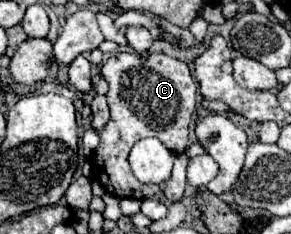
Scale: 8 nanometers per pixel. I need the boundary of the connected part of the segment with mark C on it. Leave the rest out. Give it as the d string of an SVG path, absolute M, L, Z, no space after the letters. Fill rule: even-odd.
M114 53L102 65L102 77L108 81L110 91L106 95L110 107L110 121L100 135L100 145L94 151L92 175L114 197L148 199L154 197L160 187L140 183L128 165L128 153L132 145L144 137L158 137L174 153L182 153L188 141L188 125L192 121L196 105L196 83L184 61L168 57L164 53Z

